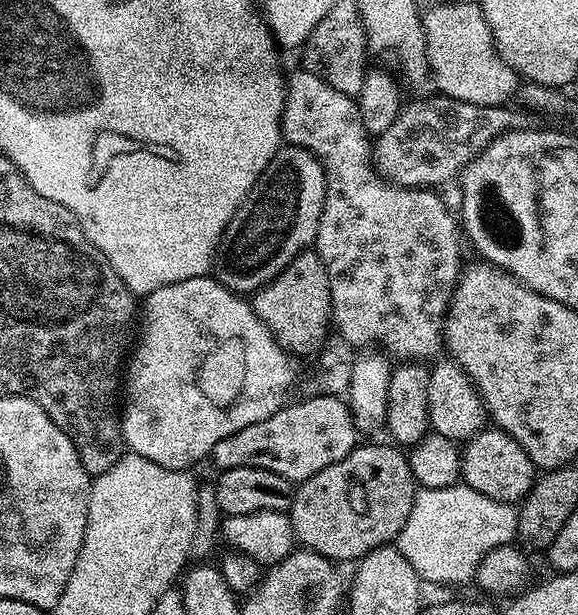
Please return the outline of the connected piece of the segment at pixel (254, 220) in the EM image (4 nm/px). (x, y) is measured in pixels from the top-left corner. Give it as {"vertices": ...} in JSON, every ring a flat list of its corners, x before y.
{"vertices":[[281,145,260,179,242,200,238,212,234,212,230,224,226,224,224,235,216,243,216,254,212,257,211,277,241,296,251,296,261,290,267,282,274,280,274,276,287,268,294,256,315,243,325,200,326,176,320,161,306,148]]}

